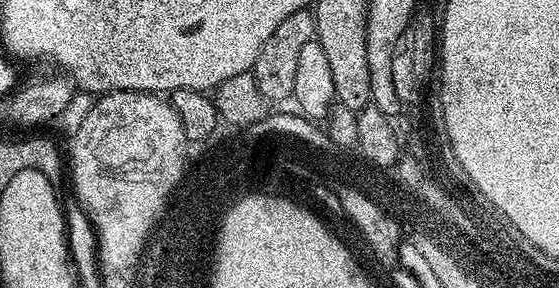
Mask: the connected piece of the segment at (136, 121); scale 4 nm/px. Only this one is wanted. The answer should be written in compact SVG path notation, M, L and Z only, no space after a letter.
M109 92L96 99L89 114L85 114L81 126L77 126L77 130L70 133L69 140L71 140L69 180L71 178L75 183L74 195L82 204L94 228L95 238L98 241L98 260L107 260L107 264L116 264L116 266L131 264L131 260L135 260L135 252L139 248L139 244L143 244L143 232L147 232L147 228L151 228L151 220L155 220L155 212L159 212L160 206L165 202L165 194L168 193L168 189L171 189L176 177L180 174L180 165L183 164L183 153L185 153L183 144L188 140L185 130L181 126L181 118L177 118L173 106L162 95L153 92Z

